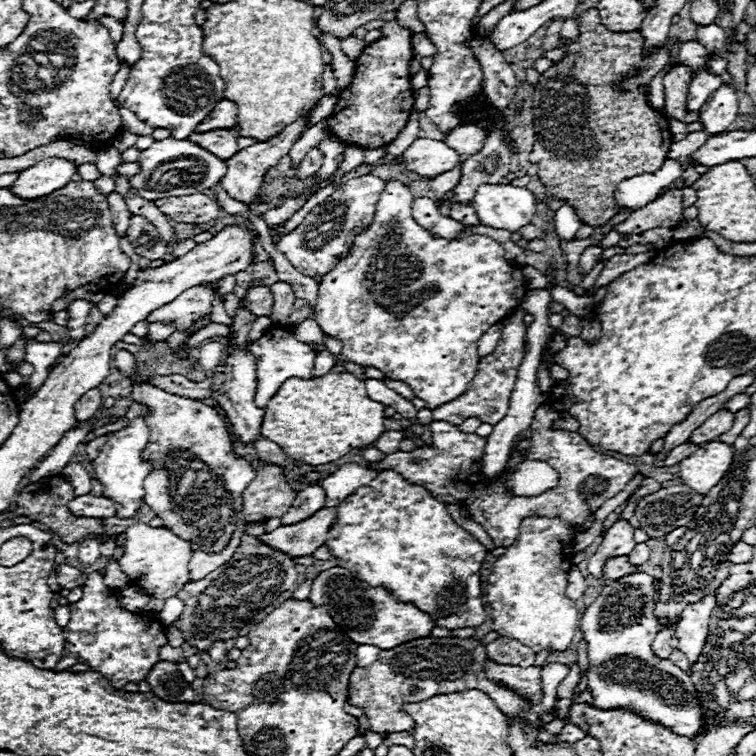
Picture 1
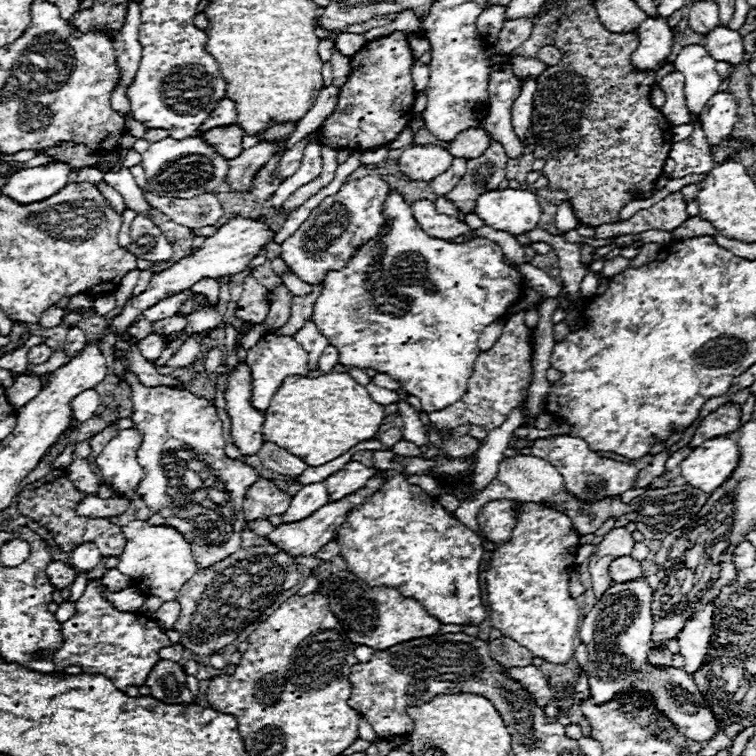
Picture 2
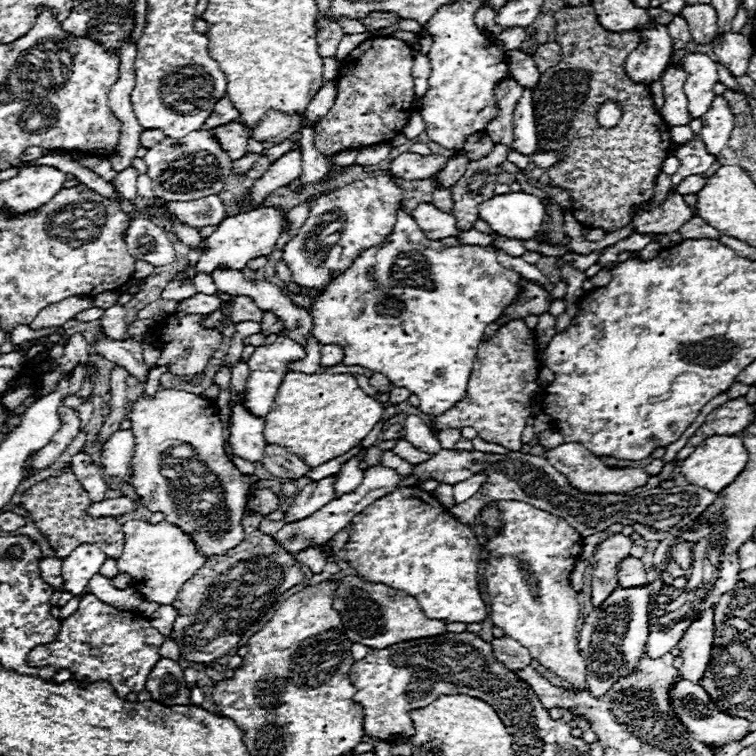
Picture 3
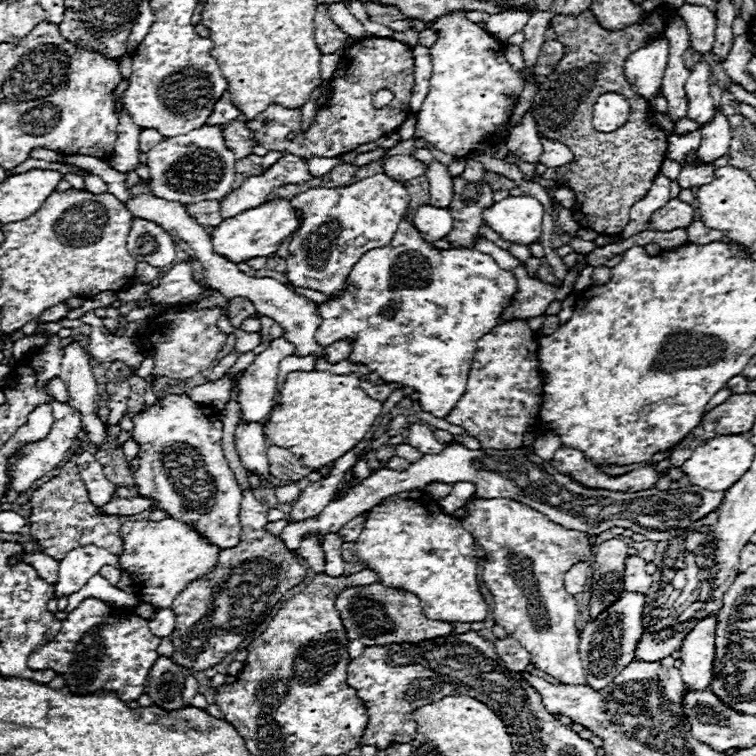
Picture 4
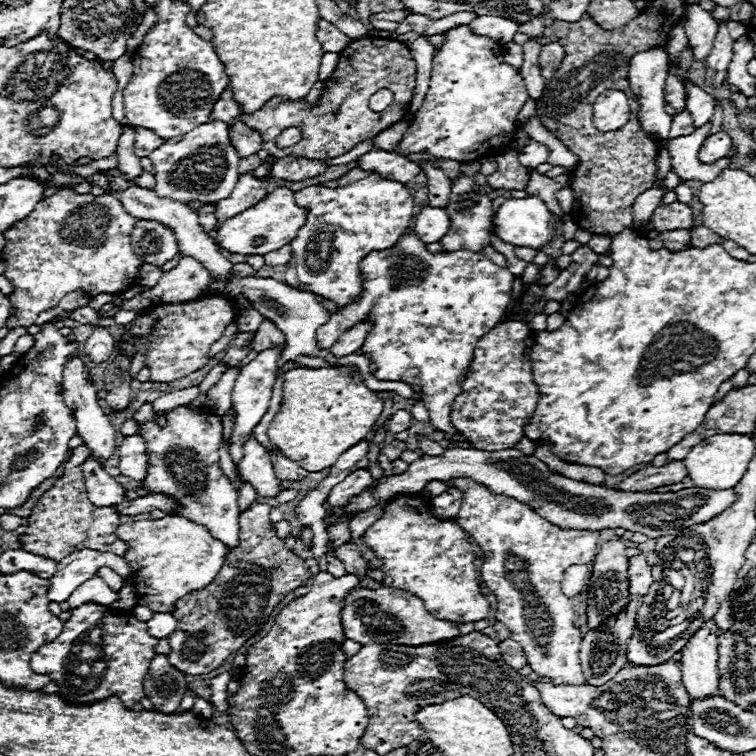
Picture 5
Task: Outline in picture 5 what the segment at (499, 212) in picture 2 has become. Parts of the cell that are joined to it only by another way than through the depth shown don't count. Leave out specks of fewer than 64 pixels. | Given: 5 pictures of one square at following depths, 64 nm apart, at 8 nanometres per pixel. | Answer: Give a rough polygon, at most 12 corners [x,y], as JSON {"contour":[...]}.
{"contour":[[510,198],[494,232],[512,246],[546,248],[556,224],[542,200]]}

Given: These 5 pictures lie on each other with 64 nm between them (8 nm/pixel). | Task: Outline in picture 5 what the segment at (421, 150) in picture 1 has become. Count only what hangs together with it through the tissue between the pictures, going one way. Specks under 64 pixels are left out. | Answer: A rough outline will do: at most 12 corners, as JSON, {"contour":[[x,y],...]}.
{"contour":[[380,148],[358,158],[358,168],[408,184],[420,168]]}

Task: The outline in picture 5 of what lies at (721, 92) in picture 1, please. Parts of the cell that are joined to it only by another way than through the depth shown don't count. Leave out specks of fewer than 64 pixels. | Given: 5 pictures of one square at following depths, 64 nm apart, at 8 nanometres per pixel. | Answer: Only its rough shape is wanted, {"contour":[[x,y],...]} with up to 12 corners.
{"contour":[[726,132],[712,134],[698,152],[702,164],[728,156],[732,138]]}

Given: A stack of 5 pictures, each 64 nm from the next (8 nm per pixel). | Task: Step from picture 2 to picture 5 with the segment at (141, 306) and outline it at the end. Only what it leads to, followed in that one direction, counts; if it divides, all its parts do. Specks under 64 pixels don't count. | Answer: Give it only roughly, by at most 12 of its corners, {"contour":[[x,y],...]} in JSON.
{"contour":[[290,188],[226,220],[216,242],[264,256],[290,244],[306,208]]}

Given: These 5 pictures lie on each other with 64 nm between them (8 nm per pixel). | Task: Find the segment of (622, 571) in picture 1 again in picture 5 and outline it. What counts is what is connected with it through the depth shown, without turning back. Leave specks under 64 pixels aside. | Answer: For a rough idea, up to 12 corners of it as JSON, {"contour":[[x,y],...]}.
{"contour":[[644,556],[628,560],[630,594],[646,596],[654,578]]}

